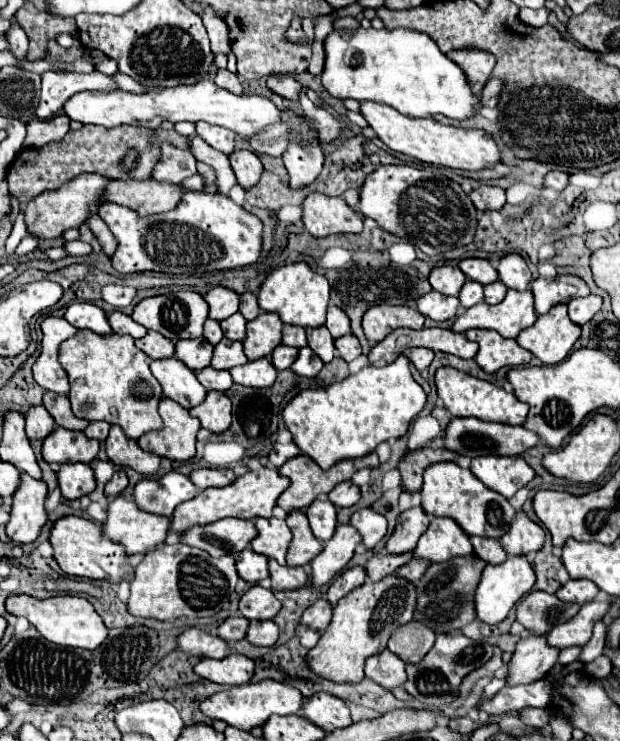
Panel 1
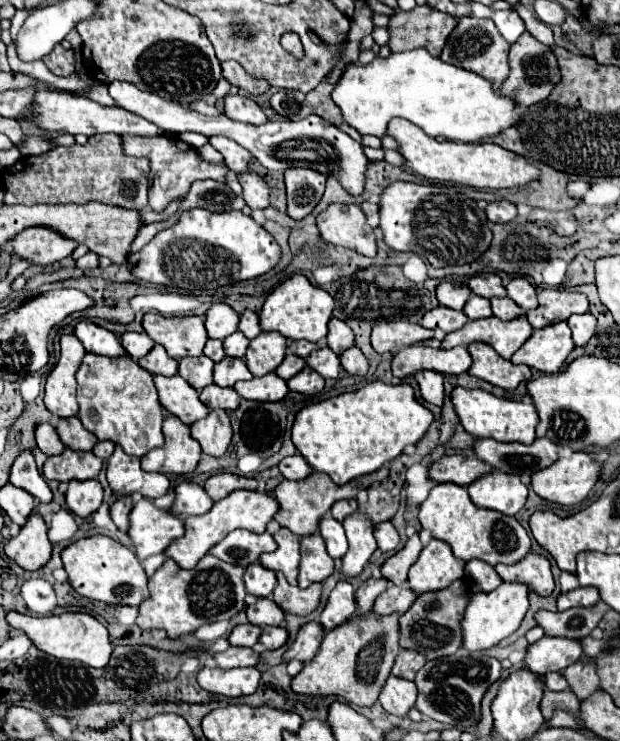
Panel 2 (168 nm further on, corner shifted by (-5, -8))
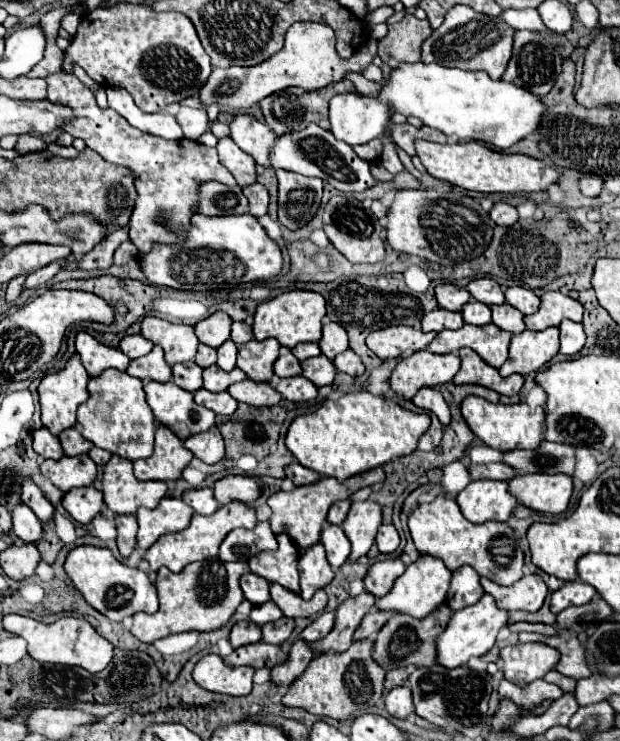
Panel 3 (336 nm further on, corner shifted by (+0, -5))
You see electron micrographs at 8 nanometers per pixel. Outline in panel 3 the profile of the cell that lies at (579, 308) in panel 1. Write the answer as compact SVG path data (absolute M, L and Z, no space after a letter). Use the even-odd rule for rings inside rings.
M565 319L561 325L561 353L563 355L575 355L583 349L585 345L585 331L583 331L583 325L581 323L575 323L571 319Z

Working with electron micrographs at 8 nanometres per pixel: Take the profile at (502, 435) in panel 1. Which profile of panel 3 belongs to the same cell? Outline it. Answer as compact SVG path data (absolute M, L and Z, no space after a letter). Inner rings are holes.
M541 441L537 449L503 451L503 463L519 473L567 473L573 475L575 451L565 443Z

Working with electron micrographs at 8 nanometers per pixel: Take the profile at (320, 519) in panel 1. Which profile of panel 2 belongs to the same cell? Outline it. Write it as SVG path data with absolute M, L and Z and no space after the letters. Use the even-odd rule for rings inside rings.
M326 514L322 518L322 522L320 522L320 536L324 538L326 548L328 548L328 554L334 560L344 558L344 554L348 550L348 540L346 540L346 534L344 534L342 524L338 520L334 520L330 514Z

